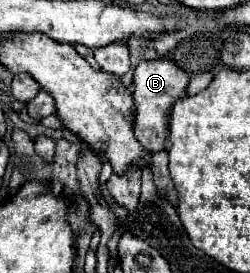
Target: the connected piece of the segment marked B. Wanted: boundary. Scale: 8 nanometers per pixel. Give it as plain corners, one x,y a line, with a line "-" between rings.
142,60
134,72
134,104
136,104
136,118
134,118
134,136
148,152
166,150
166,112
174,104
176,98
184,96
188,84
188,74
180,70
170,60

